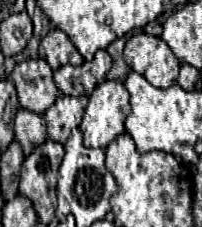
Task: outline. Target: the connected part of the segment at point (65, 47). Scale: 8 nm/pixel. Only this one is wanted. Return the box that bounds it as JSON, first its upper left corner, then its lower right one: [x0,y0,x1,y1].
[40,30,84,70]

